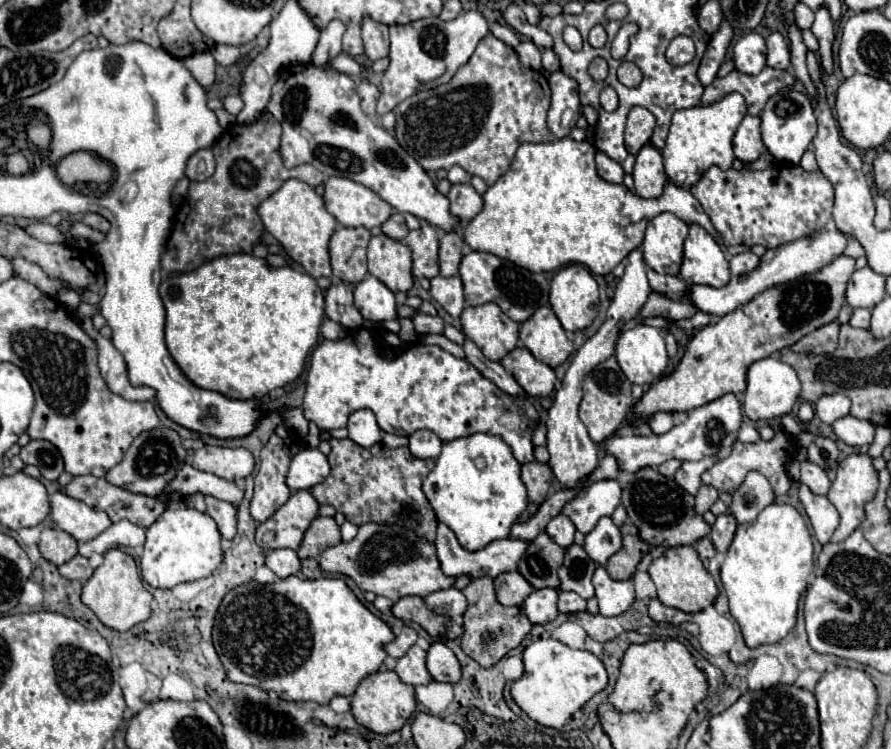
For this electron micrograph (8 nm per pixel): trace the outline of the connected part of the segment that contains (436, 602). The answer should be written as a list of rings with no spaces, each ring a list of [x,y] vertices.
[[[457,588],[431,592],[423,600],[425,600],[425,606],[429,610],[433,610],[433,612],[437,612],[441,616],[449,616],[449,618],[461,616],[465,612],[465,608],[467,608],[467,600],[461,594],[461,590],[457,590]]]

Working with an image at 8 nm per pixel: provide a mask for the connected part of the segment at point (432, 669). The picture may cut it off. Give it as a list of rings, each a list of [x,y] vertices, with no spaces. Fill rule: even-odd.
[[[435,642],[427,650],[427,672],[437,682],[459,682],[461,680],[461,668],[455,658],[455,654],[443,644]]]

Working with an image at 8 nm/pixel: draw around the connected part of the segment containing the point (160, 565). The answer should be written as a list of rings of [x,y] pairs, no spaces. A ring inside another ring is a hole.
[[[169,506],[165,512],[147,528],[145,550],[141,556],[143,580],[153,588],[173,588],[181,582],[191,582],[209,576],[219,568],[223,560],[221,534],[215,520],[209,514],[193,508]]]

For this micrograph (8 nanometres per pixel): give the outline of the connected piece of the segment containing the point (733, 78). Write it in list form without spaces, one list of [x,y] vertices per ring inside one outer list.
[[[763,68],[757,76],[747,76],[739,70],[729,72],[725,78],[715,78],[703,92],[701,106],[709,106],[719,102],[723,96],[731,92],[743,94],[749,114],[759,116],[761,108],[765,106],[765,100],[777,92],[781,92],[787,86],[795,84],[795,76],[787,70],[777,68]]]

